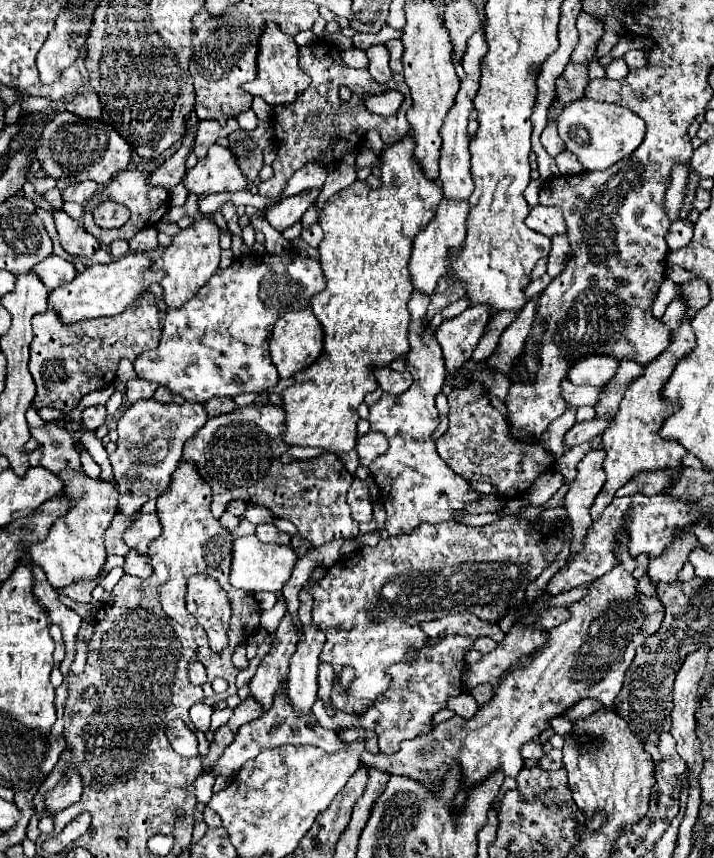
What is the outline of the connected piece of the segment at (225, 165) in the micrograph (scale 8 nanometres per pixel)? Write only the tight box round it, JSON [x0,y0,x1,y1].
[184,147,248,195]

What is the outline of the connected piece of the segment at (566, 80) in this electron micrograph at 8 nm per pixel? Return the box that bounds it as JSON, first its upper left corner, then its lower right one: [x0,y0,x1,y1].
[554,63,588,119]

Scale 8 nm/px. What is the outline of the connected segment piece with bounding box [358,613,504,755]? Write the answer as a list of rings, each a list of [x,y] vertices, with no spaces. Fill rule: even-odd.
[[[470,613],[444,615],[442,621],[426,621],[420,627],[430,639],[430,645],[422,647],[416,659],[408,659],[386,669],[388,675],[392,677],[390,687],[368,707],[366,715],[358,719],[360,727],[370,729],[378,735],[380,753],[386,753],[386,755],[396,753],[400,741],[414,739],[430,731],[432,715],[446,707],[448,697],[462,693],[460,679],[466,663],[464,657],[472,649],[478,637],[490,637],[496,643],[502,643],[504,639],[504,633],[496,623],[486,623]]]

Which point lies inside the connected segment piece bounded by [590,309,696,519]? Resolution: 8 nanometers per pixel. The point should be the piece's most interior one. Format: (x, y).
(632, 442)

